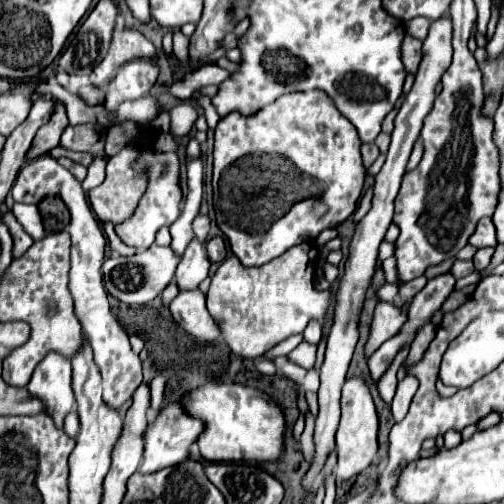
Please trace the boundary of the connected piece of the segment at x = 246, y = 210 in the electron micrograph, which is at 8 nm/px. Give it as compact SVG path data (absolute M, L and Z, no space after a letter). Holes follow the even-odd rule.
M319 90L289 92L249 118L239 114L225 116L215 130L213 206L217 212L217 226L227 236L229 246L233 254L241 260L241 264L263 266L265 262L271 262L273 258L281 256L295 244L313 242L321 230L335 228L337 224L347 220L355 212L365 180L365 168L361 162L359 148L361 140L355 128L351 128L351 122L343 120L339 110ZM317 200L323 200L329 208L323 216L315 216L313 212Z

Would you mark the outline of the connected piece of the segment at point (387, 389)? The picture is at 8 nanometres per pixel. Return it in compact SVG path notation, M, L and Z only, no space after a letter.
M403 348L403 352L399 352L399 356L395 358L395 364L391 364L391 368L387 370L387 376L383 376L383 380L379 380L379 384L377 384L379 396L381 396L381 400L385 404L391 404L391 400L395 396L395 390L397 390L397 376L395 376L395 372L401 366L401 362L405 360L407 352L409 352L409 348Z

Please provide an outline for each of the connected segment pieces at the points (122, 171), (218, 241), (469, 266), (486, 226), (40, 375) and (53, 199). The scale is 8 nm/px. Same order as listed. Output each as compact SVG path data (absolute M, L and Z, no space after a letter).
M123 148L107 162L107 178L101 186L89 192L91 208L97 218L111 220L113 224L123 222L131 212L135 212L139 198L147 188L147 178L127 178L127 168L137 152L133 148Z
M215 236L207 242L207 254L211 262L223 262L225 258L225 240L221 236Z
M457 260L455 264L453 264L453 268L451 268L451 274L455 276L455 278L463 278L463 276L467 276L467 274L471 274L475 268L473 268L473 262L471 260Z
M483 218L477 224L475 234L469 240L471 246L475 248L485 248L485 246L497 246L497 234L495 234L495 226L491 222L491 218Z
M47 356L47 360L35 368L31 382L25 388L47 406L55 426L63 430L63 420L75 406L75 396L71 390L71 364L67 364L63 356Z
M47 196L39 204L39 212L41 212L43 226L47 228L47 232L59 232L59 230L63 230L69 224L67 206L57 196Z

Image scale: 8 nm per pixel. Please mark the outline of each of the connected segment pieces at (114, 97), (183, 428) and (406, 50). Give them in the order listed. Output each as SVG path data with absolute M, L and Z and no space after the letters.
M131 60L123 64L115 80L107 86L107 94L103 102L105 110L117 112L121 102L147 96L157 76L159 76L159 66L155 60Z
M169 400L167 404L163 404L155 420L149 422L145 430L145 452L143 452L143 464L139 466L139 472L153 474L167 466L175 466L183 462L189 456L189 446L195 442L195 436L199 436L201 430L203 430L203 424L199 424L199 420L191 420L183 412L183 408L179 408L177 400Z
M405 34L403 42L401 42L401 60L405 64L405 70L415 74L419 60L421 60L421 40L413 38L411 34Z

